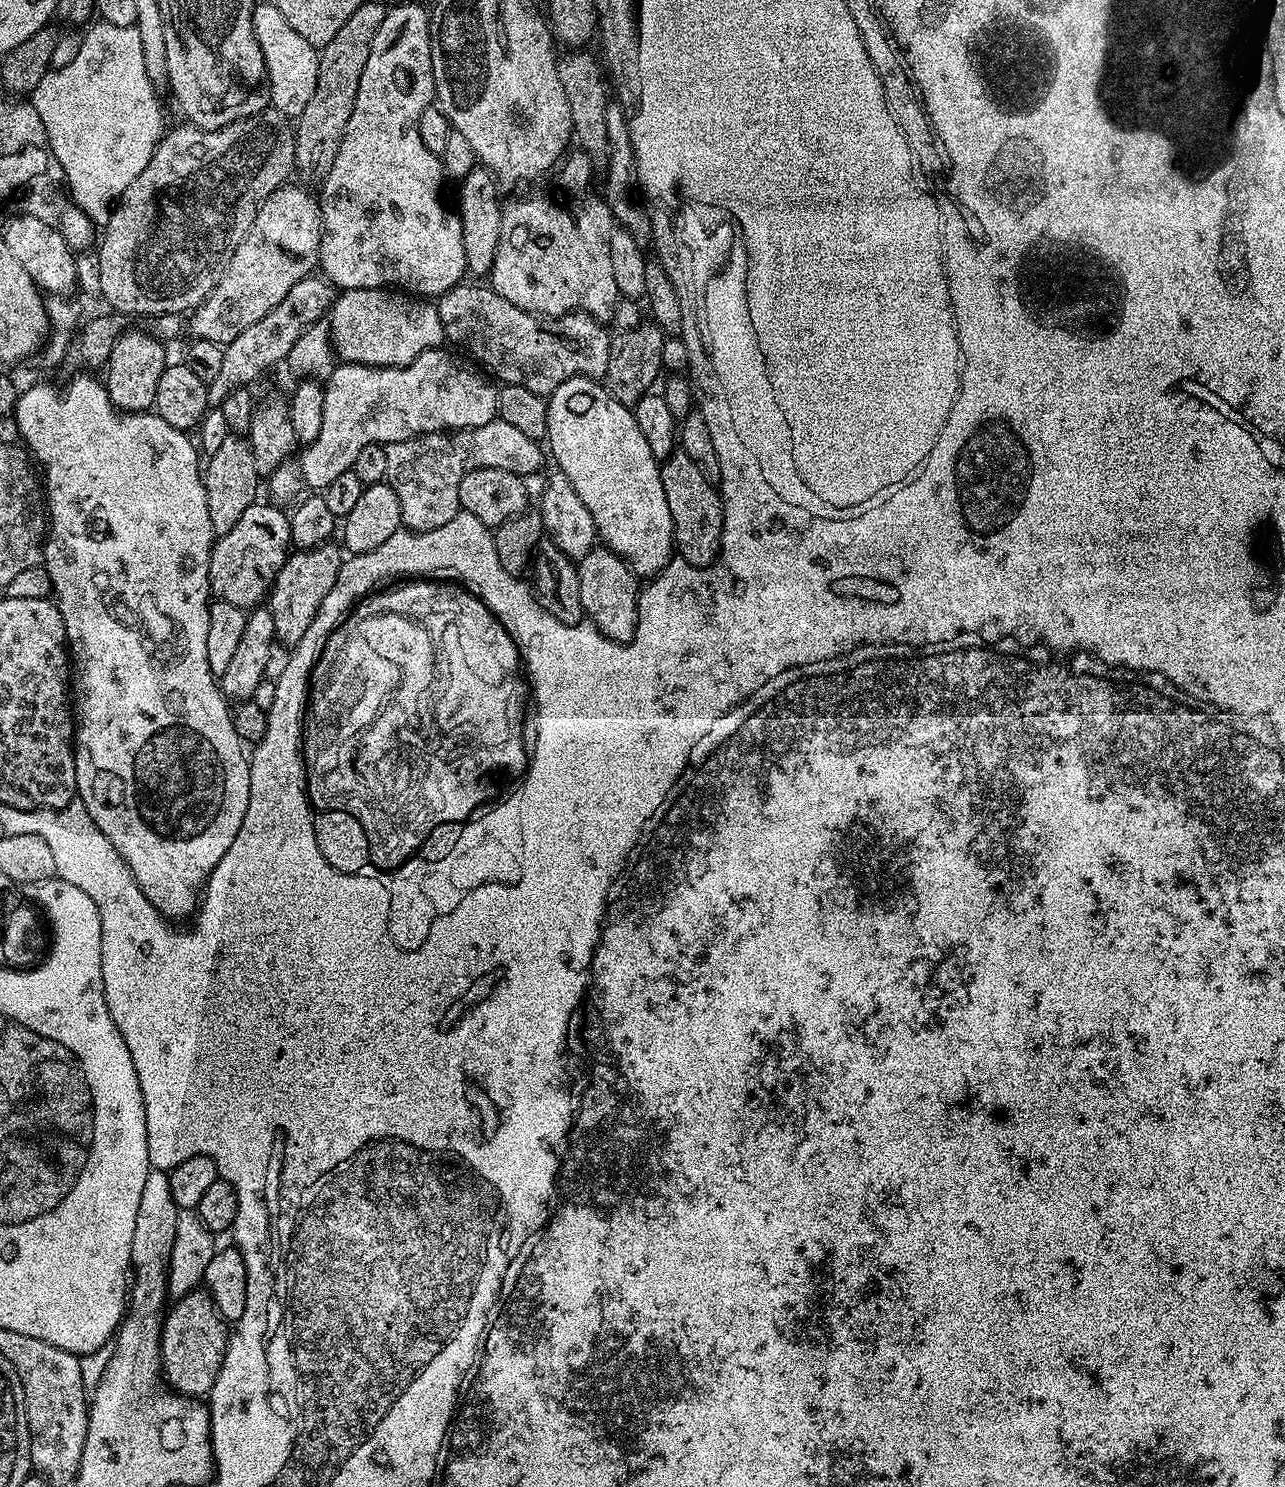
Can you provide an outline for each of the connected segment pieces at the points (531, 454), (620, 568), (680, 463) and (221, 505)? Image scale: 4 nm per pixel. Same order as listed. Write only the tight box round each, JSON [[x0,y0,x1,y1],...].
[[387,418,544,532],[576,546,638,644],[660,450,726,568],[202,434,262,537]]

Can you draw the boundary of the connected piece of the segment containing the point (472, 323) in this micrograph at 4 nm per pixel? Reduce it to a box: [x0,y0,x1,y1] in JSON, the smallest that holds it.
[438,284,612,398]

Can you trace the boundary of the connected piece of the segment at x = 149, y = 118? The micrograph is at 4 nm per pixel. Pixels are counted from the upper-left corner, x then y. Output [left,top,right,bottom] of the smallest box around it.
[30,22,166,226]

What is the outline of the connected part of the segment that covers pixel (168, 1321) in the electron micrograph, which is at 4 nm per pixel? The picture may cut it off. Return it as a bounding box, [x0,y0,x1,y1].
[160,1291,229,1397]

